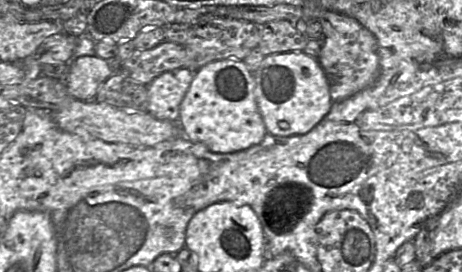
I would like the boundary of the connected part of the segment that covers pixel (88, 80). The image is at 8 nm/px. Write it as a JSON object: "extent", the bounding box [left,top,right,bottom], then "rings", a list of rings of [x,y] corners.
{"extent":[66,56,114,101],"rings":[[[81,56],[69,62],[66,86],[73,99],[91,101],[95,98],[99,87],[114,72],[110,61],[97,56]]]}

